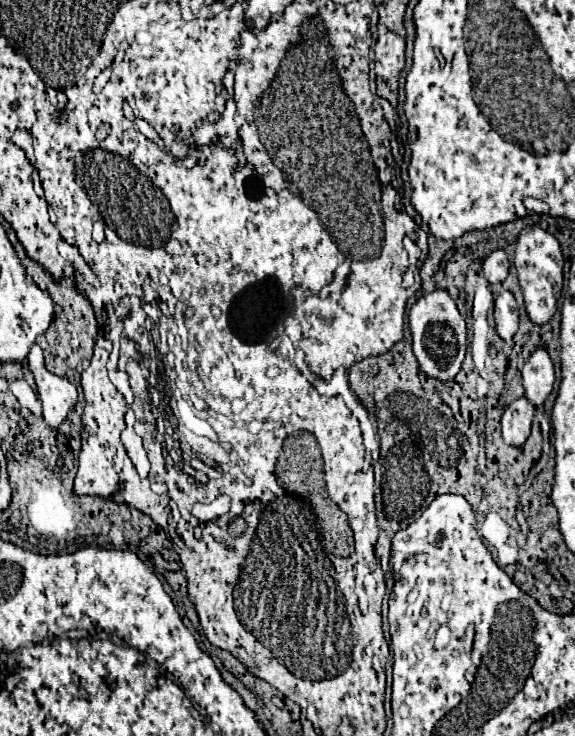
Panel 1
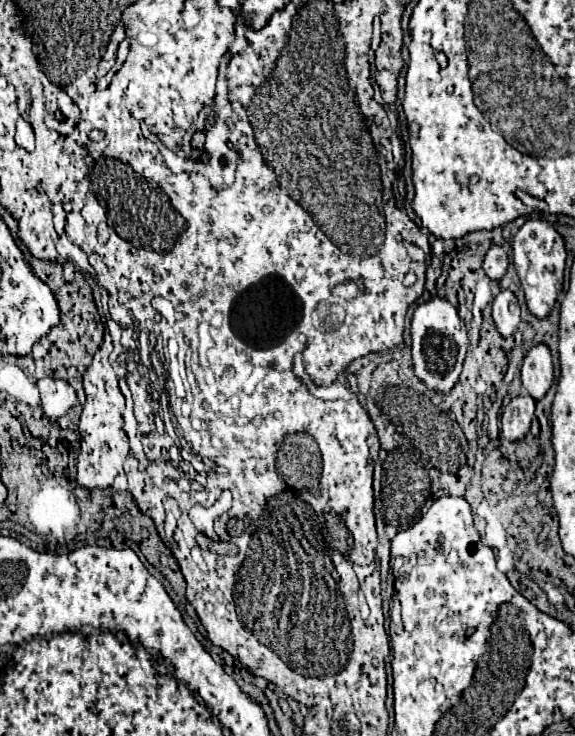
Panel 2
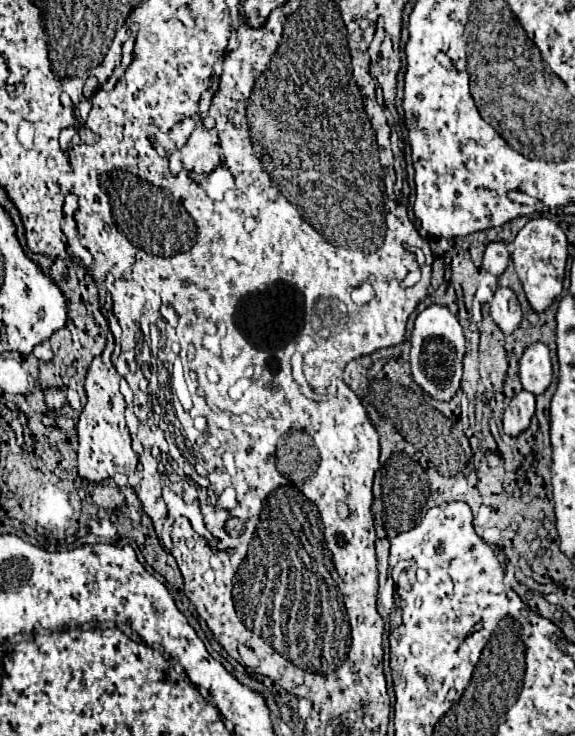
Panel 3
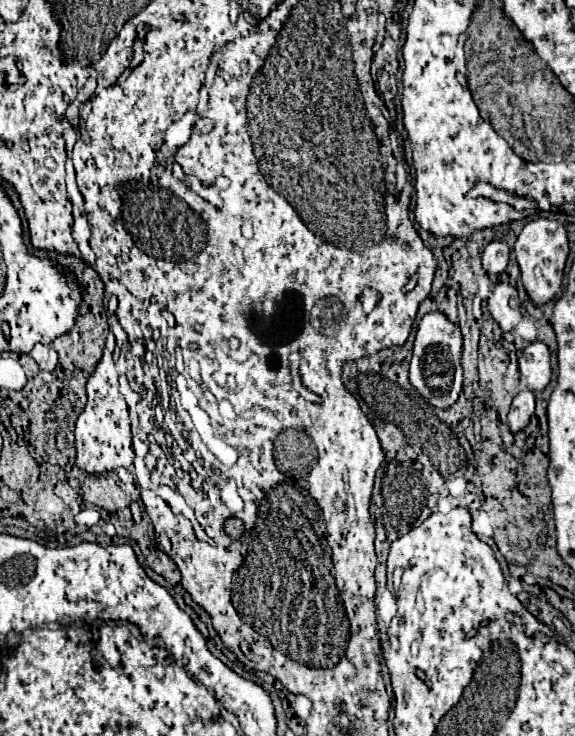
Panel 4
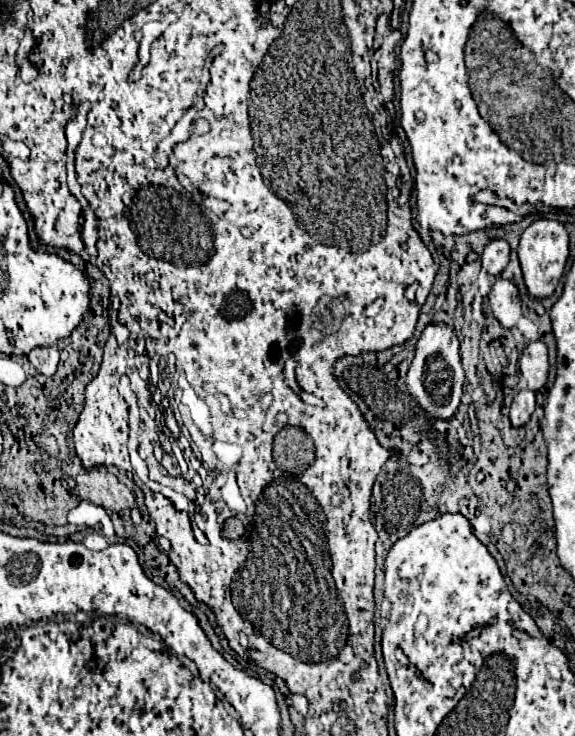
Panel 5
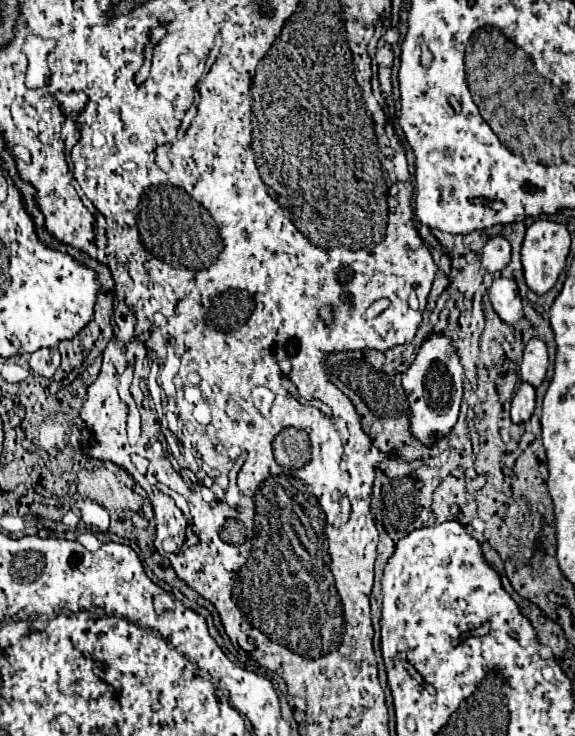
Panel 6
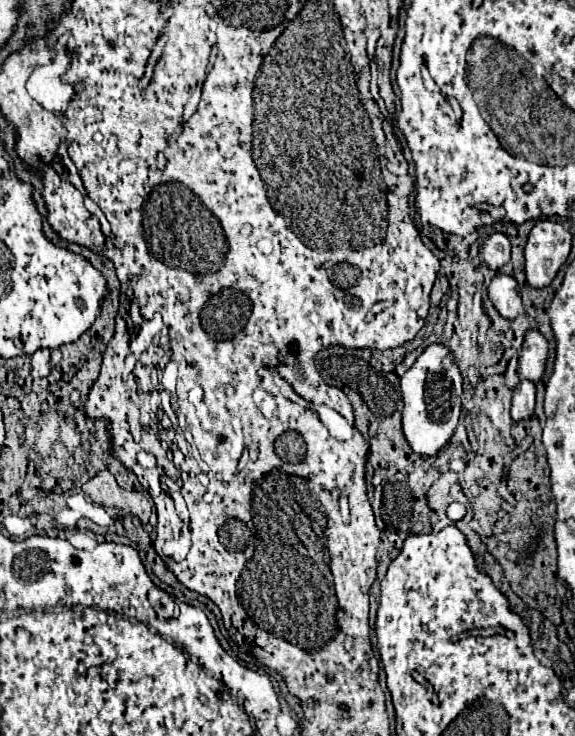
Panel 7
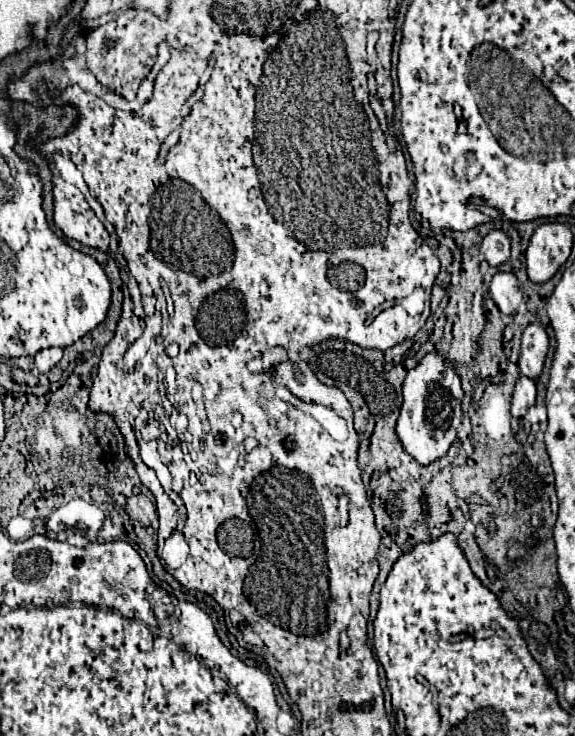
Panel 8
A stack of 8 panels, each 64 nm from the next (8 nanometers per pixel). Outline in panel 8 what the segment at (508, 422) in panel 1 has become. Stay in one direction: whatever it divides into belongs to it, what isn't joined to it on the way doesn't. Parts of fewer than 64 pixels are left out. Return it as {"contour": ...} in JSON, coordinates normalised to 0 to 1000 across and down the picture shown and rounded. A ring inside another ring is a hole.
{"contour":[[[904,511],[894,527],[894,541],[890,541],[890,565],[911,565],[915,557],[929,549],[932,543],[932,519],[918,511]]]}

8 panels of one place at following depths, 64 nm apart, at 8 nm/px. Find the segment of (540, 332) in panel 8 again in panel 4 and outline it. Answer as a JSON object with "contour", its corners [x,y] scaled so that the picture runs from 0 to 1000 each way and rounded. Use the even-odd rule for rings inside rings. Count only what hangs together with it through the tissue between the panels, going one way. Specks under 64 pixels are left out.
{"contour":[[[946,465],[918,467],[901,489],[901,497],[918,530],[939,533],[957,522],[957,511],[960,511],[957,478]]]}

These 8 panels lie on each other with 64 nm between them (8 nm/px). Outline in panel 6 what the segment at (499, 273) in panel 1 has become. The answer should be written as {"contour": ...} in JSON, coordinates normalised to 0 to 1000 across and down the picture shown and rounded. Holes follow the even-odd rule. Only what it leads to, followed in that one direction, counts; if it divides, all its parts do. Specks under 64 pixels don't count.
{"contour":[[[859,321],[838,340],[838,364],[863,372],[887,356],[887,329],[877,321]]]}

